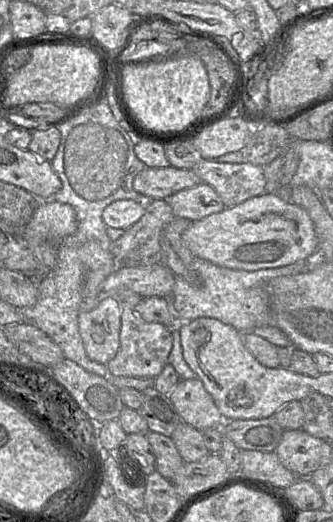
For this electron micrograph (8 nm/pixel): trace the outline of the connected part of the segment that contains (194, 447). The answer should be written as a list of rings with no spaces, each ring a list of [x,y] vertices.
[[[183,421],[176,427],[170,437],[184,463],[198,462],[209,455],[201,431]]]

